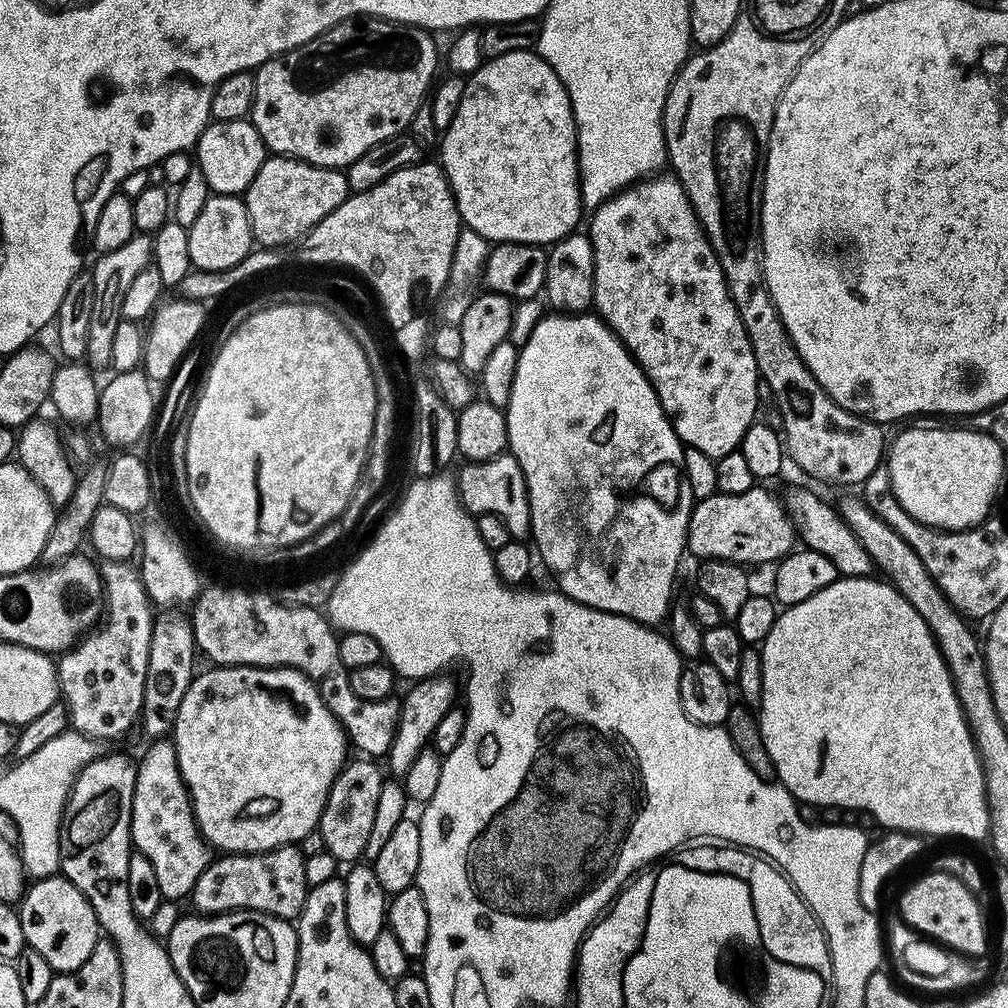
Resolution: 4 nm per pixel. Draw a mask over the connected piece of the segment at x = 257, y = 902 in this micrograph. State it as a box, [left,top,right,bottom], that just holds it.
[190,844,308,921]

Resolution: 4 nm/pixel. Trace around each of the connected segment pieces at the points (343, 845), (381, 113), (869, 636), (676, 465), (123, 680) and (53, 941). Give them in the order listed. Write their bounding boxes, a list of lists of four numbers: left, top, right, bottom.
[[318,758,386,862],[250,18,437,170],[758,576,990,840],[506,314,694,626],[56,560,154,742],[18,874,102,974]]

